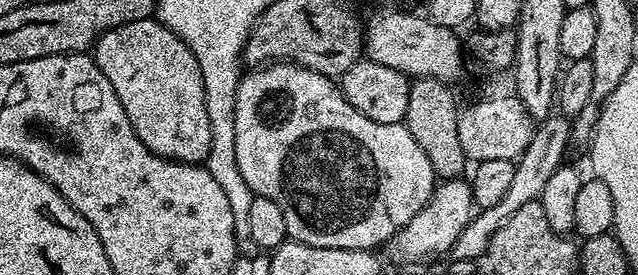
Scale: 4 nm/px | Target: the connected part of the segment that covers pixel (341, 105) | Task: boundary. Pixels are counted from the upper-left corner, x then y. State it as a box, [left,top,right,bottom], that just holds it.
[235,61,435,251]

